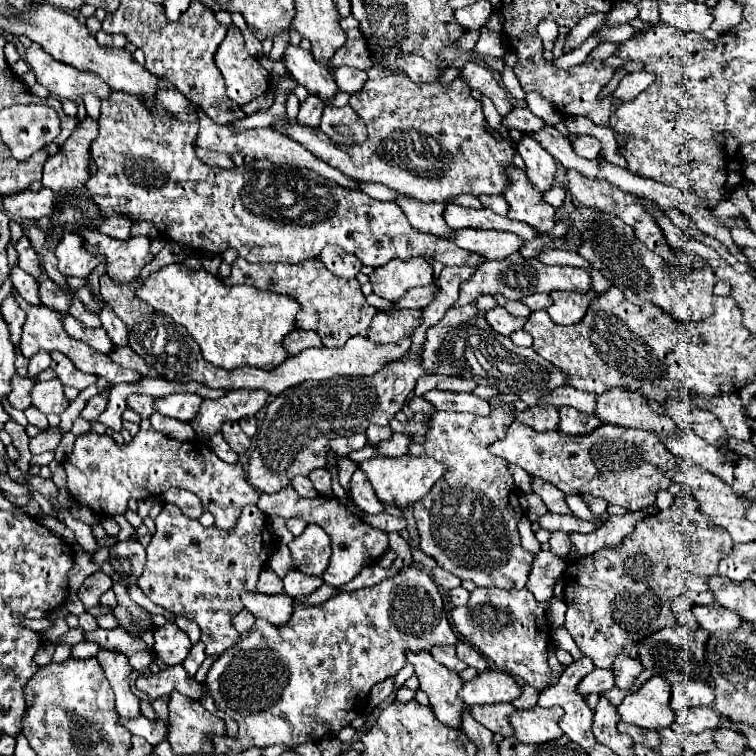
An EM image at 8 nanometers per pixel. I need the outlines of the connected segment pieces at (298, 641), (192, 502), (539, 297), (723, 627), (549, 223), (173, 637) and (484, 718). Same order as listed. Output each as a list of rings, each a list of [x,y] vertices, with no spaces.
[[[404,568],[404,570],[400,570],[400,574],[396,574],[392,578],[386,578],[386,580],[382,580],[376,586],[354,590],[354,592],[336,594],[336,596],[332,596],[330,600],[326,600],[326,602],[322,602],[318,606],[296,606],[290,622],[284,628],[272,628],[272,624],[268,624],[264,620],[256,620],[256,624],[252,626],[252,630],[246,632],[246,634],[240,634],[240,638],[236,640],[236,644],[232,648],[228,648],[212,664],[212,668],[208,670],[208,676],[206,676],[206,686],[208,686],[210,696],[214,698],[216,708],[220,712],[228,714],[232,720],[236,720],[238,728],[240,728],[236,738],[220,736],[220,740],[216,740],[214,752],[216,754],[224,754],[226,750],[240,752],[240,750],[248,750],[248,748],[254,748],[254,746],[270,746],[270,744],[282,744],[286,748],[298,748],[304,742],[318,742],[324,736],[338,734],[342,728],[350,726],[350,722],[354,718],[358,718],[360,714],[364,714],[364,710],[368,708],[368,694],[370,694],[372,686],[376,682],[380,682],[380,680],[392,678],[406,664],[404,650],[432,650],[434,646],[456,646],[456,644],[458,644],[458,638],[456,638],[456,634],[454,634],[454,630],[452,630],[446,614],[444,614],[444,604],[442,604],[438,586],[432,580],[432,576],[426,574],[420,568]]]
[[[170,488],[168,492],[164,492],[162,494],[162,498],[166,500],[166,502],[170,502],[170,504],[174,504],[174,506],[178,506],[178,508],[182,508],[182,512],[186,512],[190,518],[200,518],[200,514],[202,514],[202,504],[200,504],[200,500],[192,494],[192,492],[186,492],[186,490],[180,490],[180,488]]]
[[[532,294],[532,296],[526,296],[522,302],[530,310],[544,310],[544,308],[548,308],[552,304],[552,298],[550,298],[550,294]]]
[[[708,604],[708,606],[694,606],[696,620],[700,628],[712,632],[734,632],[740,626],[740,618],[736,612],[728,608],[720,608],[720,604]]]
[[[508,168],[508,176],[512,178],[508,192],[504,192],[504,198],[510,204],[508,218],[526,222],[538,234],[550,232],[554,228],[554,208],[544,200],[542,192],[532,186],[520,168]]]
[[[166,622],[164,626],[154,630],[154,652],[164,664],[180,664],[188,656],[190,648],[192,642],[174,622]]]
[[[492,704],[492,706],[480,706],[480,708],[472,708],[470,710],[474,720],[478,720],[480,724],[484,724],[490,732],[494,734],[502,734],[504,738],[514,736],[514,730],[510,726],[510,714],[516,712],[516,708],[512,704]]]

